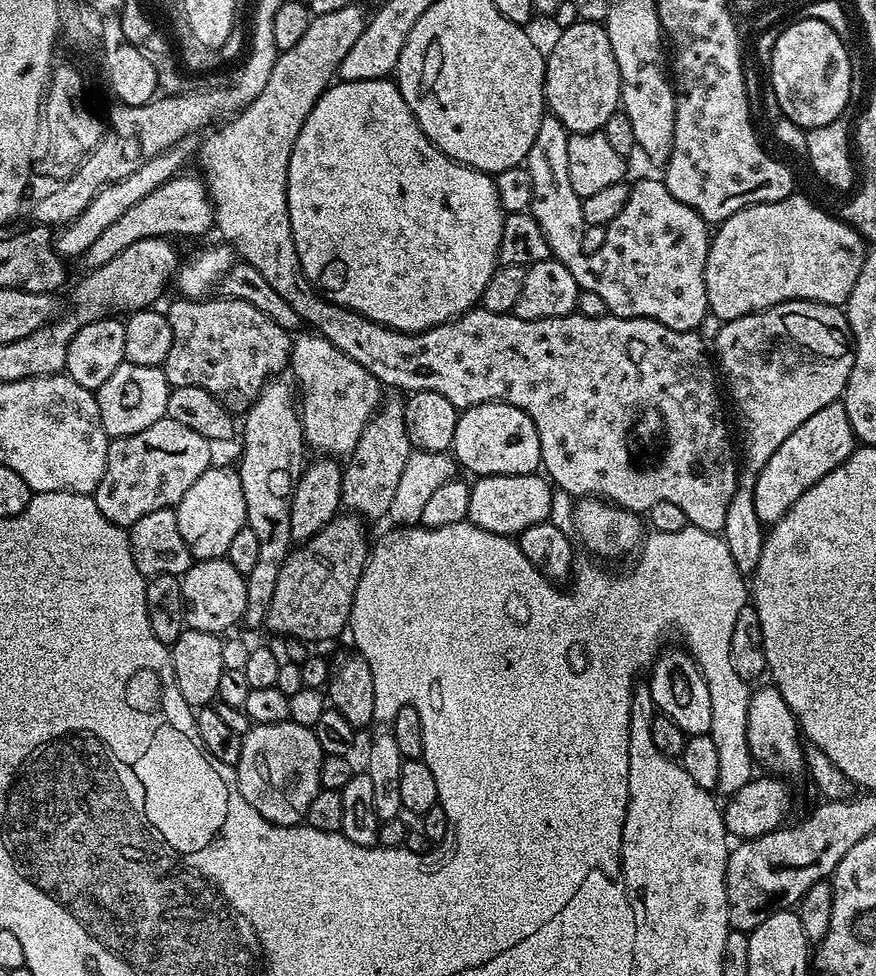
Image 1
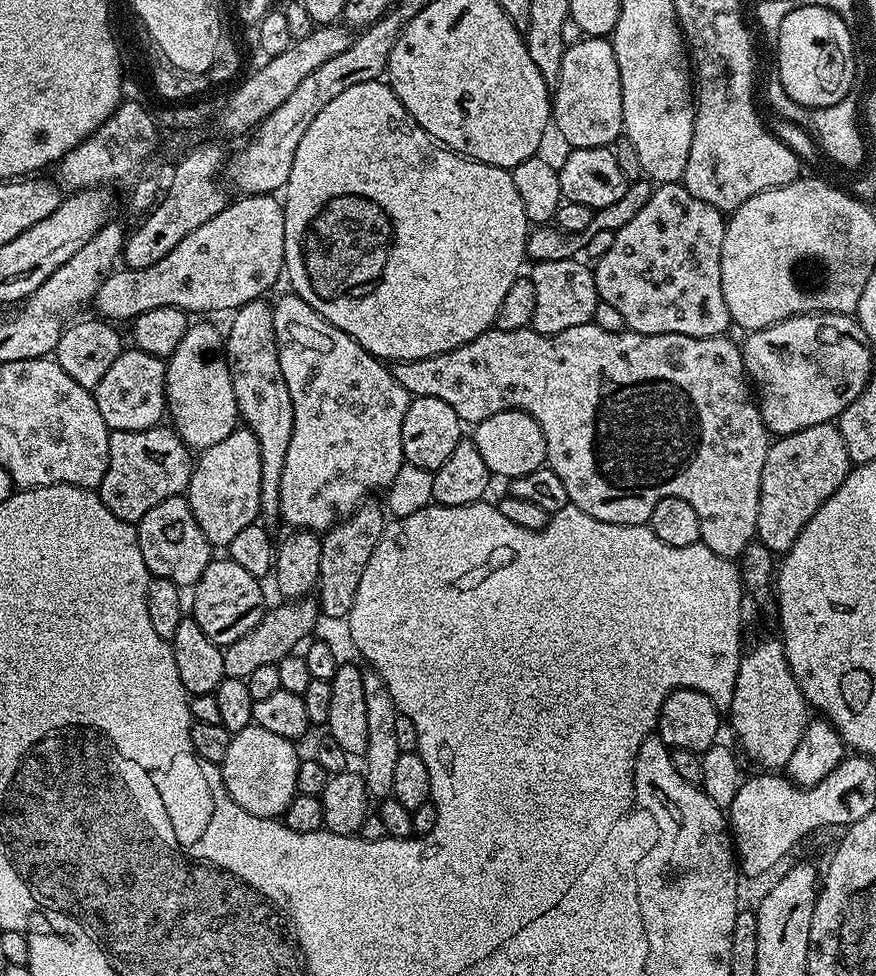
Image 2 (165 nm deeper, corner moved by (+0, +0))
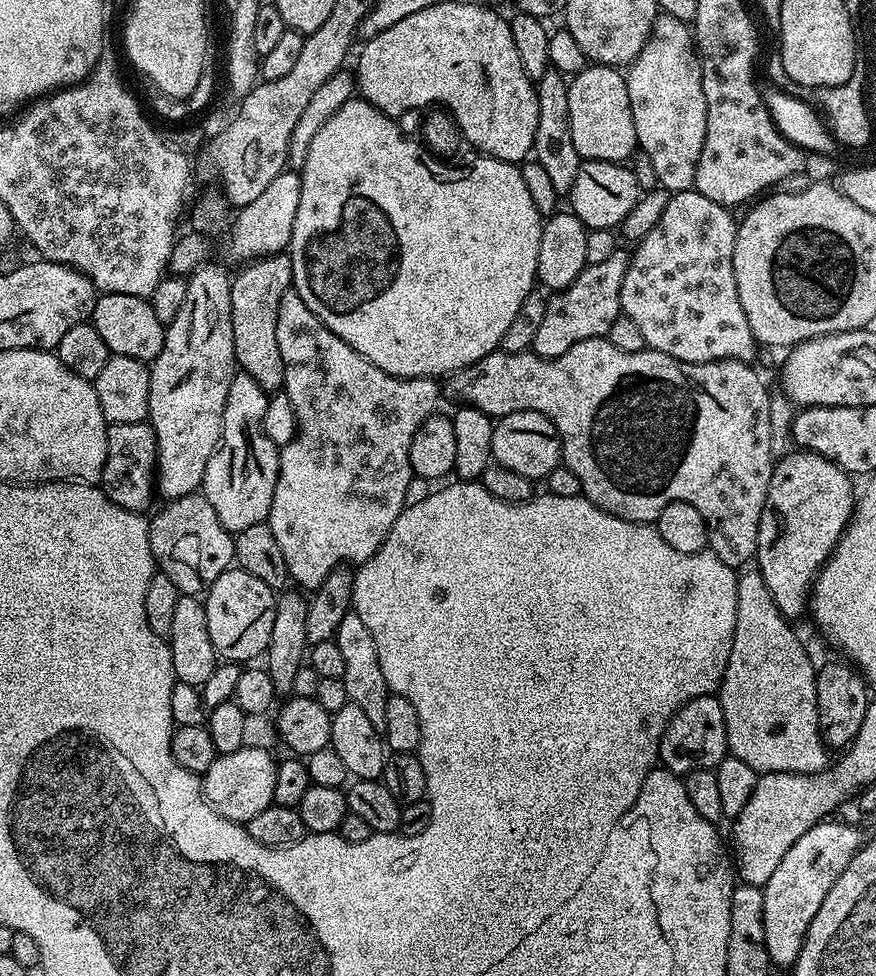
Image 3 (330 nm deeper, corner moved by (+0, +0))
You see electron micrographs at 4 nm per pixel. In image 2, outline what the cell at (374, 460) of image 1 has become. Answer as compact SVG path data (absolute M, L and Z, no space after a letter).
M370 500L361 504L351 515L336 524L321 537L320 572L316 587L316 600L321 615L345 619L353 608L358 585L374 547L381 540L386 523L383 509Z

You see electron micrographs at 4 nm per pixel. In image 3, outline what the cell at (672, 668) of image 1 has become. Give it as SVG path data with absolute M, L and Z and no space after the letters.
M715 695L699 696L686 702L673 714L660 740L659 763L669 772L687 774L703 768L715 769L729 755L726 718Z

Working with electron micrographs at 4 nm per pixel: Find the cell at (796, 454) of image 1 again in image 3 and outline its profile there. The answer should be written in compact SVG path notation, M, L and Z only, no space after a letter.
M795 451L775 461L754 557L770 598L789 618L809 611L812 583L836 549L857 502L849 473L816 452Z

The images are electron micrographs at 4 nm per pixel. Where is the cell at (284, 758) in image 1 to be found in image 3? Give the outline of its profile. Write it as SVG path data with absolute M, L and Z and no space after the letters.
M243 747L230 754L219 754L215 762L202 774L204 799L219 816L236 824L247 825L250 818L262 814L274 798L274 778L277 761L267 748Z

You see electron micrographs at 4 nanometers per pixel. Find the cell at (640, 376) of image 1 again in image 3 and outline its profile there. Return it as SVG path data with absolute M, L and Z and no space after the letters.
M599 336L599 337L598 337L598 338L586 338L586 339L585 339L585 340L583 340L583 341L582 341L582 342L578 342L578 343L577 343L577 344L575 344L575 345L574 345L574 346L570 346L570 350L566 350L566 354L558 354L558 358L550 358L550 359L549 359L549 360L548 360L548 359L547 359L547 358L545 358L545 356L537 356L537 355L536 355L536 353L535 353L535 352L533 352L533 351L531 351L531 350L529 350L529 351L527 351L527 352L501 352L501 351L499 351L499 350L497 350L497 351L494 351L494 352L491 352L491 353L490 353L490 354L486 354L486 358L482 358L482 359L481 359L481 360L480 360L480 361L479 361L479 362L477 362L477 364L471 364L471 365L470 365L470 366L469 366L469 368L463 368L463 369L462 369L462 370L458 370L458 371L457 371L457 372L453 372L453 373L452 373L452 375L451 375L451 376L449 376L449 377L447 377L447 379L445 379L445 380L444 380L444 381L443 381L443 384L442 384L442 392L443 392L443 395L444 395L444 396L445 396L445 397L447 397L447 399L448 399L448 396L449 396L449 398L450 398L450 399L452 399L452 400L457 400L457 401L456 401L456 402L455 402L455 403L456 403L456 404L457 404L457 405L460 405L460 406L463 406L463 407L466 407L466 408L477 408L477 409L478 409L478 410L482 410L482 411L483 411L483 412L485 412L485 414L486 414L486 415L488 415L488 416L491 416L491 417L493 417L493 418L499 418L499 417L502 417L502 416L505 416L505 415L506 415L506 414L514 414L514 413L515 413L515 412L537 412L537 413L538 413L538 414L542 414L542 415L543 415L543 416L544 416L544 417L546 417L546 419L548 419L548 421L549 421L549 422L550 422L550 423L552 423L552 425L553 425L553 426L554 426L554 430L555 430L555 431L556 431L556 433L558 433L558 434L559 434L559 436L560 436L560 454L561 454L561 457L562 457L562 464L563 464L563 467L565 467L565 468L569 468L569 469L570 469L570 470L574 470L574 474L575 474L575 476L577 476L577 477L578 477L578 482L582 482L582 495L584 495L584 496L585 496L585 498L587 498L587 500L588 500L588 501L589 501L589 502L590 502L590 503L592 503L592 504L593 504L593 505L594 505L594 506L598 506L598 507L599 507L599 508L601 508L601 509L602 509L602 510L606 510L606 511L607 511L607 512L609 512L609 513L610 513L610 514L614 514L614 515L615 515L615 516L617 516L617 517L618 517L618 518L622 518L622 519L623 519L623 520L629 520L629 521L630 521L630 522L634 522L634 523L635 523L635 524L652 524L652 523L653 523L653 522L655 522L655 521L656 521L656 519L657 519L657 518L658 518L658 514L662 514L662 510L663 510L663 509L664 509L664 508L665 508L665 507L666 507L666 506L670 506L670 502L674 502L674 501L675 501L675 500L677 500L677 501L678 501L678 502L690 502L690 506L694 506L694 510L698 510L698 514L702 514L702 518L703 518L703 519L704 519L704 521L705 521L705 522L706 522L706 526L707 526L707 527L708 527L708 548L709 548L709 549L710 549L710 551L712 551L712 552L713 552L713 554L714 554L714 555L716 555L716 556L717 556L717 557L718 557L718 558L722 558L722 562L726 562L726 566L730 566L730 567L731 567L731 568L734 568L734 569L737 569L737 570L740 570L740 569L743 569L743 568L744 568L744 567L745 567L745 565L747 565L747 564L744 564L744 563L746 563L746 562L747 562L747 560L748 560L748 563L749 563L749 561L751 561L751 560L752 560L752 559L753 559L753 557L755 557L755 554L756 554L756 547L757 547L757 546L758 546L758 526L759 526L759 525L760 525L760 519L761 519L761 518L762 518L762 510L763 510L763 509L764 509L764 507L765 507L765 506L766 506L766 498L767 498L767 497L768 497L768 491L769 491L769 490L770 490L770 478L771 478L771 477L772 477L772 470L773 470L773 467L774 467L774 455L773 455L773 456L772 456L772 400L771 400L771 398L770 398L770 397L768 397L768 388L767 388L767 386L766 386L766 385L764 385L764 380L763 380L763 378L762 378L762 377L760 377L760 376L759 376L759 374L758 374L758 373L756 373L756 372L755 372L755 370L754 370L754 369L752 369L752 367L753 367L753 365L752 365L752 364L751 364L751 363L748 363L748 362L745 362L745 361L743 361L743 360L715 360L715 361L714 361L714 362L706 362L706 363L705 363L705 364L695 364L695 363L694 363L694 362L682 362L682 361L681 361L681 360L675 360L675 359L674 359L674 358L670 358L670 354L662 354L662 353L661 353L661 352L659 352L659 351L658 351L658 350L657 350L657 349L656 349L656 348L655 348L655 347L653 347L653 348L652 348L652 346L648 346L648 347L645 347L645 349L644 349L644 351L643 351L643 352L627 352L627 351L626 351L626 350L618 350L618 346L614 346L614 345L613 345L613 344L612 344L612 343L611 343L611 342L609 342L609 341L608 341L608 339L607 339L607 338L605 338L605 337L603 337L603 336Z

